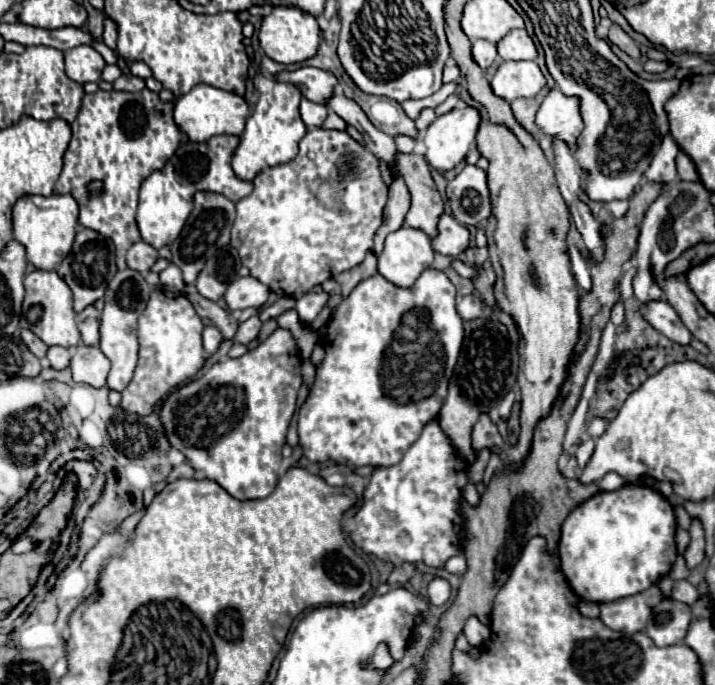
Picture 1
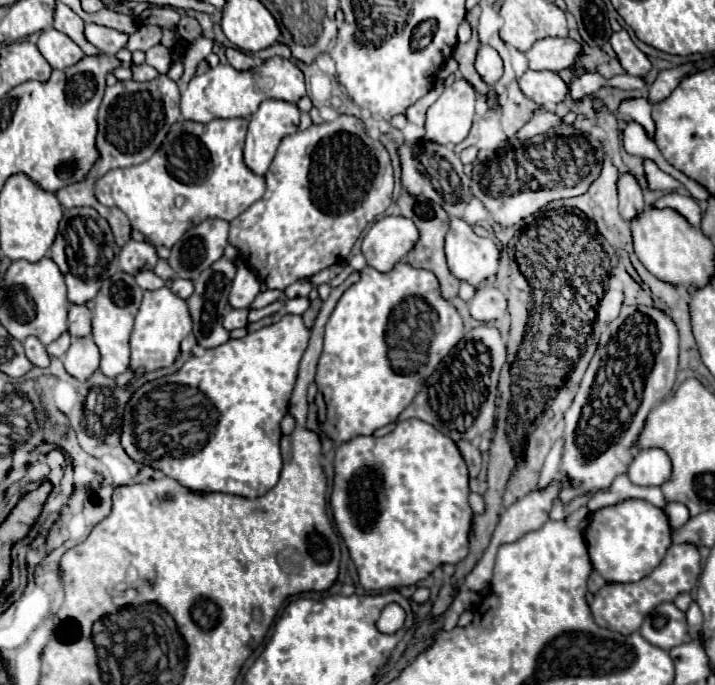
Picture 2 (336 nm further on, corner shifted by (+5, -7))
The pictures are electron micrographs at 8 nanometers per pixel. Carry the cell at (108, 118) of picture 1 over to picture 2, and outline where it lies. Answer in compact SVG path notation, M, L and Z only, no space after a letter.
M159 74L155 80L149 80L149 82L127 80L127 82L117 82L115 86L109 86L105 90L105 98L99 108L97 148L101 152L101 160L97 160L89 178L85 178L81 184L61 188L59 202L67 208L75 208L75 206L95 208L111 224L117 244L123 246L131 238L131 224L119 208L107 208L95 198L95 180L99 180L99 176L107 174L109 170L127 168L149 160L149 156L153 156L153 152L157 152L157 148L165 140L169 128L179 120L179 116L181 116L179 88L169 76Z

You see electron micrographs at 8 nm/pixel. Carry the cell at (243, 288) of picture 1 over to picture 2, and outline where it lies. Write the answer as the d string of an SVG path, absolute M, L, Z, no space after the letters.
M243 262L237 264L237 276L233 280L231 292L229 292L229 304L233 308L249 308L253 298L259 294L259 280L257 274Z

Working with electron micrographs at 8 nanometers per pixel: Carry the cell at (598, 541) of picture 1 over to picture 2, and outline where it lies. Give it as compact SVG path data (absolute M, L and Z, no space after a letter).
M627 498L591 514L589 528L585 530L585 544L593 568L597 568L607 582L637 582L657 568L671 546L669 518L647 500Z

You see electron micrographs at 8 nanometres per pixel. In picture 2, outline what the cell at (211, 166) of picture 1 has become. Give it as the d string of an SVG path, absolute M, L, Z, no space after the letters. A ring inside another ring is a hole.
M217 118L211 120L209 124L179 120L169 130L161 148L147 162L107 172L101 180L97 180L95 194L101 200L101 204L121 208L125 216L131 220L131 228L139 230L155 246L171 248L189 228L201 224L207 218L221 218L231 222L241 212L245 212L255 200L259 200L265 192L265 178L253 174L243 160L247 124L249 124L247 118L227 118L227 120ZM179 194L187 198L183 208L175 206L175 198Z

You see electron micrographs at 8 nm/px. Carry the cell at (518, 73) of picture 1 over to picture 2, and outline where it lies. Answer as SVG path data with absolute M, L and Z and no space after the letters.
M527 70L519 78L519 88L537 106L545 106L545 108L553 108L555 104L563 102L569 92L569 88L561 80L561 76L551 70L541 70L541 72Z

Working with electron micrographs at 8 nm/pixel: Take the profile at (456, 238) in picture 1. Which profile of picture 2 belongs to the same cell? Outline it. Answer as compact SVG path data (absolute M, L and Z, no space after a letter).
M451 218L451 228L445 238L447 264L457 280L479 286L489 276L495 276L501 250L491 238L481 238L461 218Z

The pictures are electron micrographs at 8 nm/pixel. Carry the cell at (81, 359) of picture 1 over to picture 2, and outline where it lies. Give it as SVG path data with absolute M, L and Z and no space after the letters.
M91 336L71 338L71 346L63 356L63 364L71 376L77 380L87 380L99 368L99 348Z

